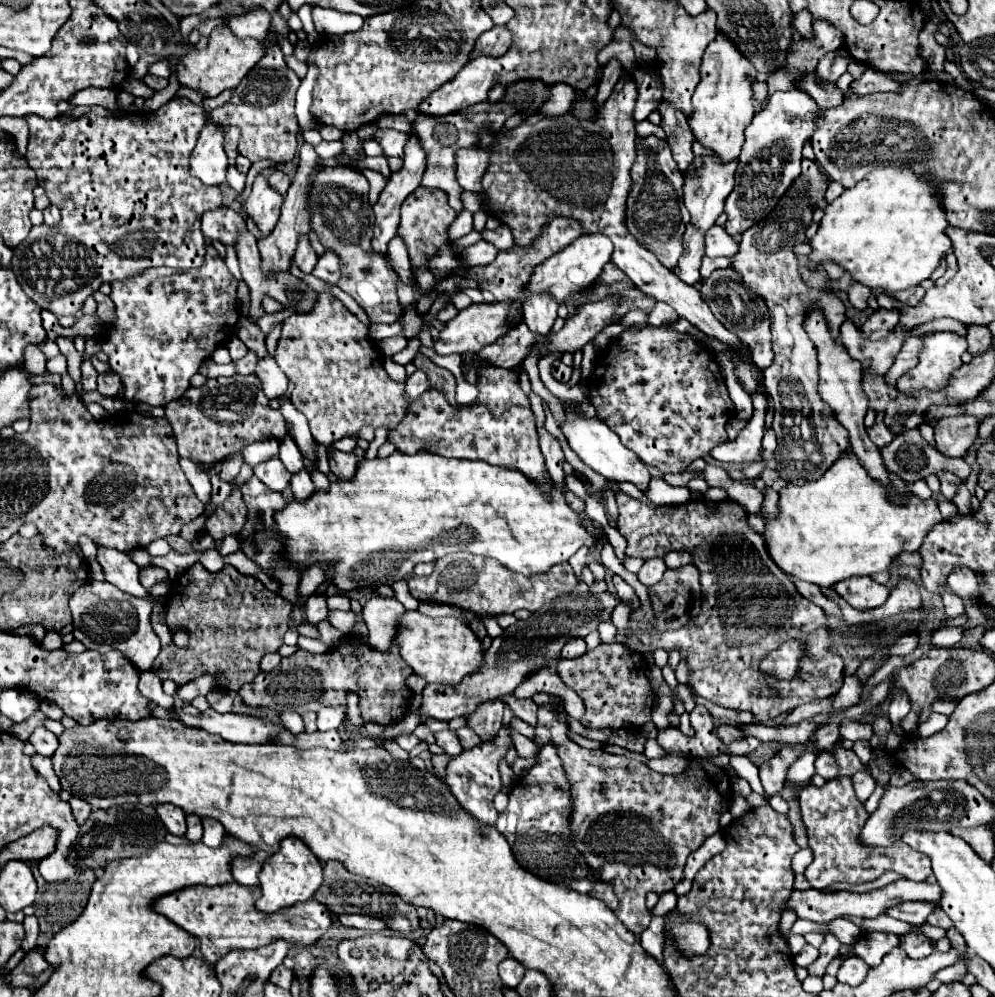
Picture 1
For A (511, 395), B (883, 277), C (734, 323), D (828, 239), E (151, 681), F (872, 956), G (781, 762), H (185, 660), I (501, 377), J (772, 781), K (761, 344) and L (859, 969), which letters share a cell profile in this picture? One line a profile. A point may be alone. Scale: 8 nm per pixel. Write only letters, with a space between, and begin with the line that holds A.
A I
B D
C K
E
F
G J
H
L

